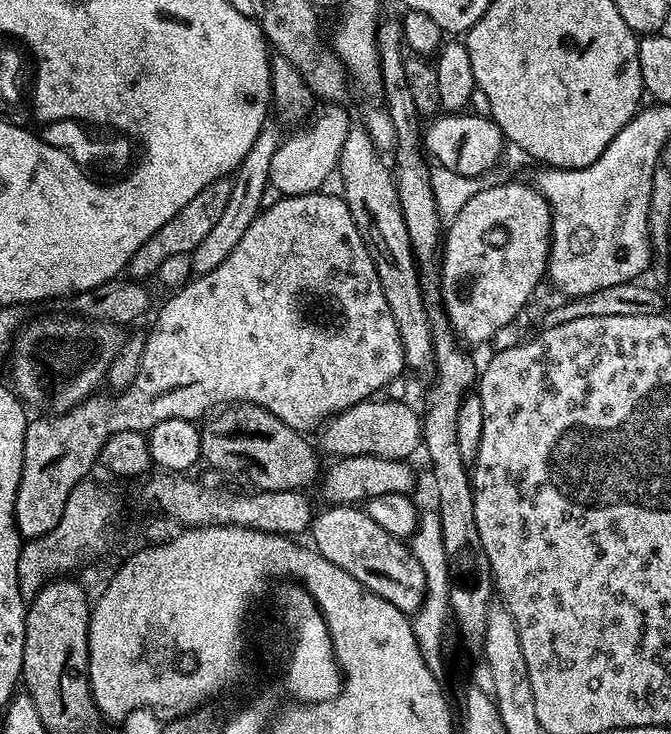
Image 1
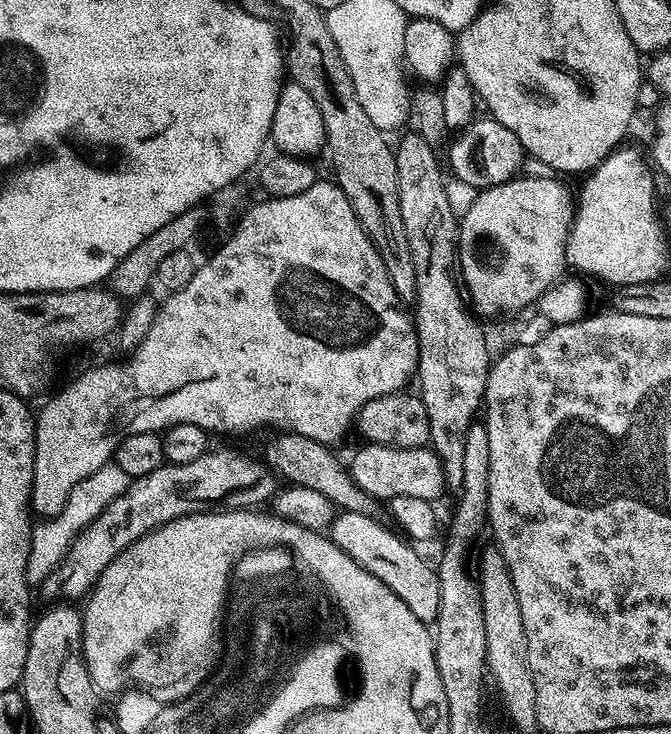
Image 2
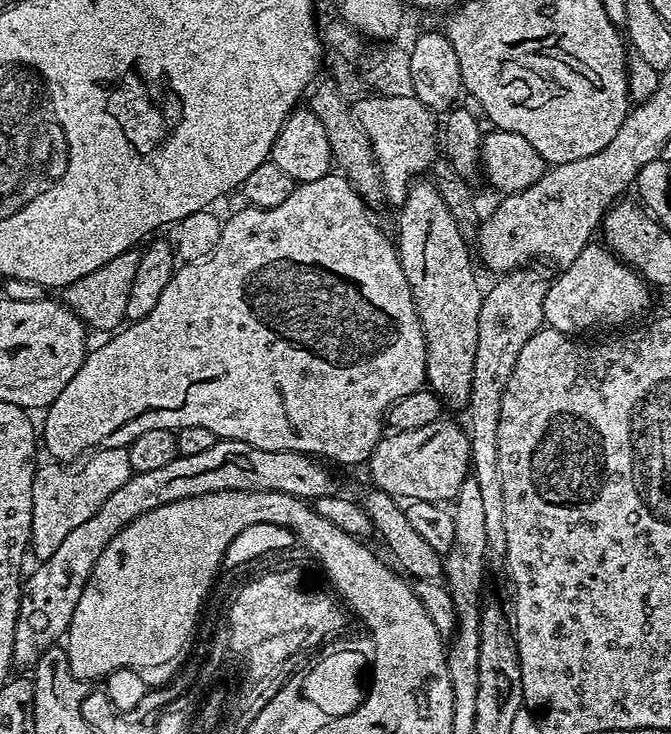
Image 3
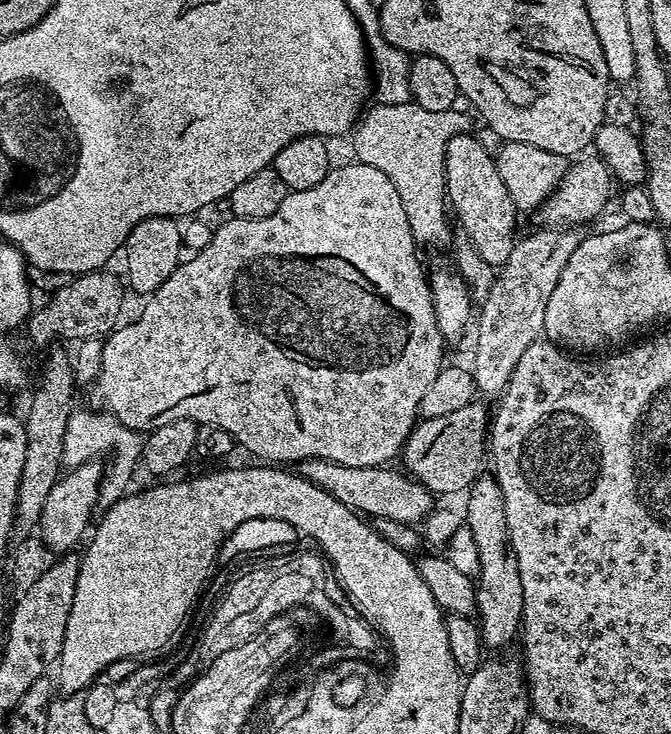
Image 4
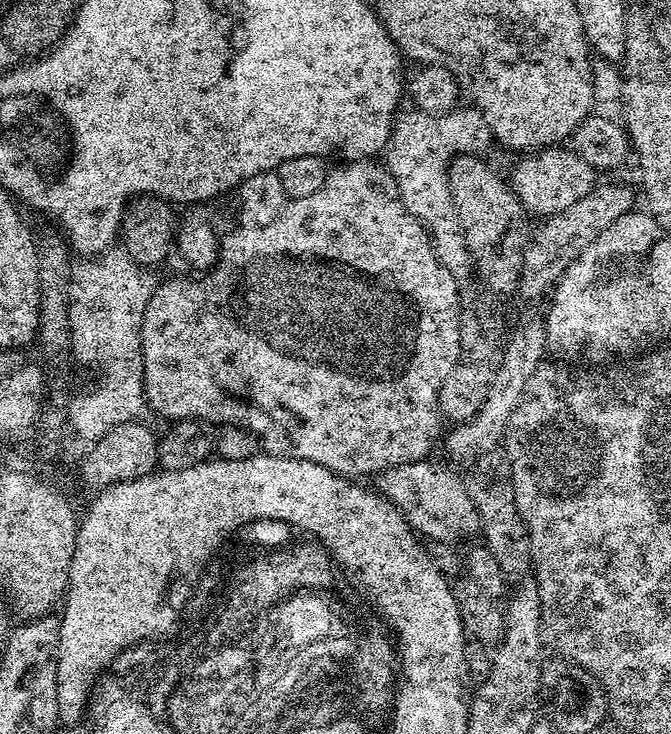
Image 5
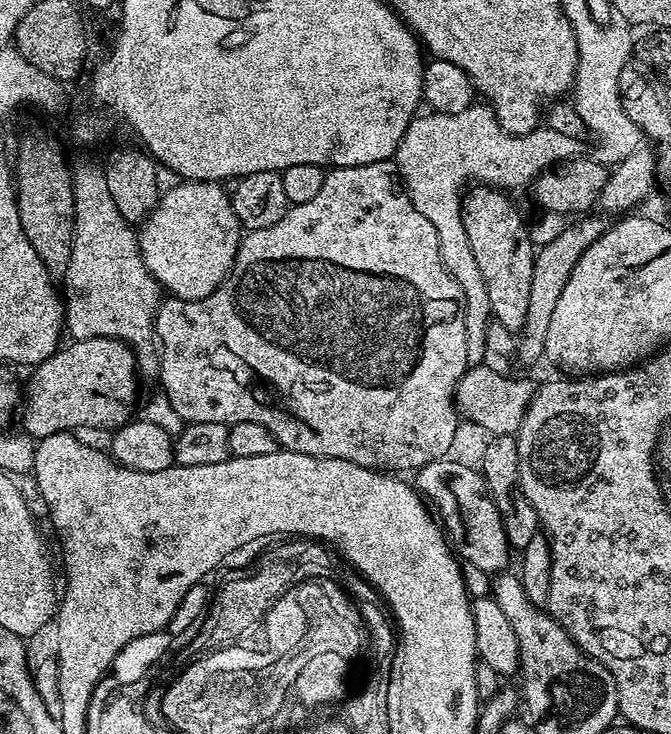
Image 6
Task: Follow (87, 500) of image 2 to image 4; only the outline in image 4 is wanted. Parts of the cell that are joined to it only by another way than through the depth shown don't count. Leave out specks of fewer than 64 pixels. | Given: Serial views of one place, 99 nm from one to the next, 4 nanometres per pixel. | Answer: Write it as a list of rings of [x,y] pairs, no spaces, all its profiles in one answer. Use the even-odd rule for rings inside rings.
[[[73,411],[70,422],[66,426],[66,438],[62,446],[63,467],[71,470],[80,464],[91,460],[100,460],[108,456],[104,464],[104,475],[100,477],[100,493],[98,494],[98,505],[101,509],[114,506],[133,487],[132,475],[141,463],[144,455],[144,441],[141,433],[133,432],[124,424],[119,424],[107,411],[80,412]]]

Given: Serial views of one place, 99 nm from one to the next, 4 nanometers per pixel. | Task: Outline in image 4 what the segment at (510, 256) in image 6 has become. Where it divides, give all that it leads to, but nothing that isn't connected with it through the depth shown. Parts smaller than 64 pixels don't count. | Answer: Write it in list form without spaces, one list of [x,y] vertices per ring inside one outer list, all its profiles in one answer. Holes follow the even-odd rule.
[[[471,131],[458,133],[445,144],[444,172],[447,203],[456,211],[459,227],[470,234],[474,250],[493,266],[499,266],[510,258],[518,239],[516,216],[518,209],[510,198],[502,177],[498,175],[495,155]]]

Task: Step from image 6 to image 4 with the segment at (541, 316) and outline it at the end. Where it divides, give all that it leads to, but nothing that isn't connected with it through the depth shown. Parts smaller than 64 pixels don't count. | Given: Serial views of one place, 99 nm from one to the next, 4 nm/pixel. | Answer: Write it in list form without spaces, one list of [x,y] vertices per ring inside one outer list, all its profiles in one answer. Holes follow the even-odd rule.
[[[473,402],[462,406],[462,410],[454,410],[454,414],[446,414],[440,420],[430,418],[421,419],[416,427],[412,429],[408,440],[404,443],[402,453],[403,467],[409,476],[422,486],[426,486],[429,492],[460,492],[471,488],[477,476],[481,475],[483,464],[486,464],[486,445],[490,440],[490,412],[483,408],[479,402]]]

